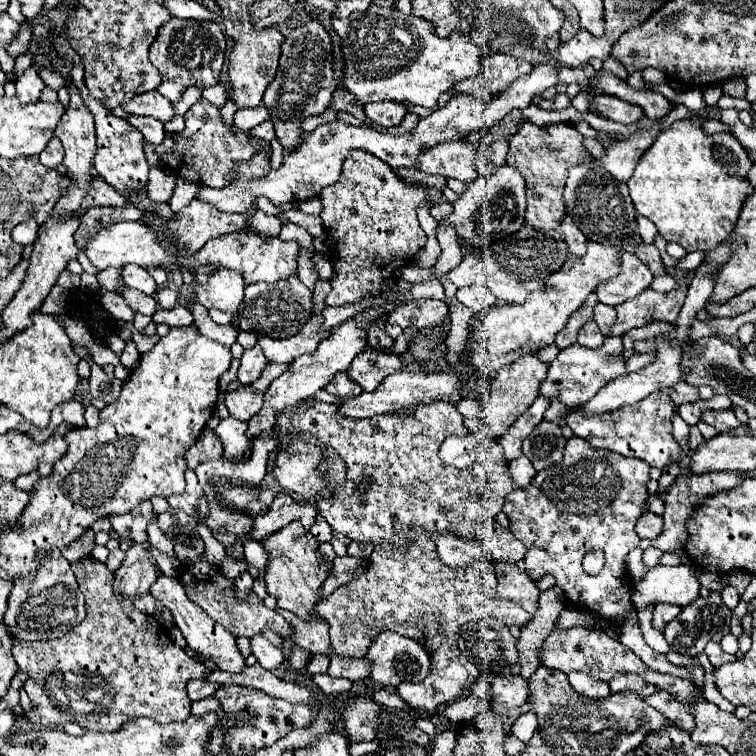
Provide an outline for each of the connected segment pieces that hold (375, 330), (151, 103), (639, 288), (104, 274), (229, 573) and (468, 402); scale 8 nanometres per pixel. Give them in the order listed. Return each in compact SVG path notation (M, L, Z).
M380 319L380 323L372 323L372 327L368 329L368 347L380 353L392 353L390 349L394 345L394 339L386 335L384 325L386 325L386 319Z
M148 91L144 95L134 95L132 99L122 103L122 109L130 115L152 115L160 119L162 123L170 121L174 117L172 103L164 99L158 91Z
M620 251L620 273L608 281L602 281L596 287L600 303L620 305L628 299L634 299L652 283L650 269L630 251Z
M108 267L108 269L104 269L104 271L100 271L100 273L96 275L98 285L104 287L104 289L108 289L108 291L116 291L116 287L118 287L118 277L120 277L120 271L114 269L114 267Z
M226 557L226 559L220 563L220 571L222 571L224 577L228 577L230 581L234 581L240 573L246 573L248 567L246 567L246 563L234 563L230 557Z
M462 399L456 404L456 407L464 418L472 419L479 416L481 412L480 404L479 401L474 399Z

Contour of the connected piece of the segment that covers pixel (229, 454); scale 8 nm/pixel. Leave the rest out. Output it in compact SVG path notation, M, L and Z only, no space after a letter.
M234 417L222 419L216 427L216 435L224 445L224 457L228 461L232 461L232 457L244 455L244 451L250 447L250 441L246 439L246 423L240 423Z

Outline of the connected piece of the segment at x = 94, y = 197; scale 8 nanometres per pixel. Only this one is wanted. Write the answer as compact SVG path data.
M98 175L98 177L92 179L88 195L84 197L84 203L80 205L80 209L76 211L76 217L82 215L88 207L94 207L94 205L98 205L98 207L114 207L114 205L126 205L126 203L134 203L134 201L136 201L134 197L126 201L114 187L108 187L108 183L104 183L104 179L100 179L100 175Z

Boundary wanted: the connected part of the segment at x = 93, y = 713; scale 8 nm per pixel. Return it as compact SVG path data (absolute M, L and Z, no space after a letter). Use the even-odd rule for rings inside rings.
M84 557L72 563L72 571L78 579L80 591L86 595L86 619L72 627L60 639L14 643L14 659L20 671L28 675L24 689L32 705L30 711L22 711L22 717L42 727L56 727L72 721L84 729L102 733L116 731L138 717L150 717L158 723L188 719L190 699L186 695L186 683L190 679L206 679L206 665L188 657L186 651L168 637L166 627L158 619L154 619L154 615L138 611L130 599L116 595L112 589L114 573L108 571L106 565L102 565L94 557Z

